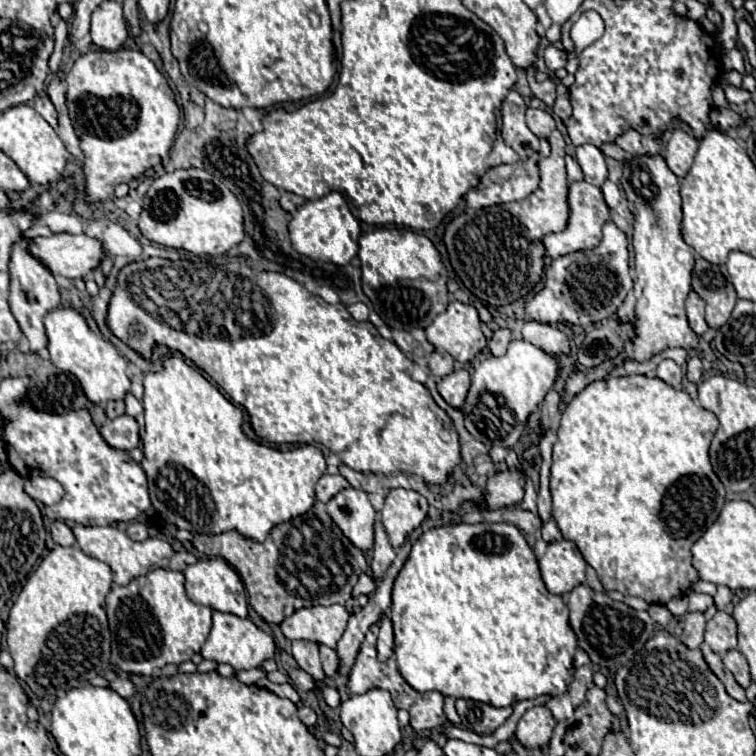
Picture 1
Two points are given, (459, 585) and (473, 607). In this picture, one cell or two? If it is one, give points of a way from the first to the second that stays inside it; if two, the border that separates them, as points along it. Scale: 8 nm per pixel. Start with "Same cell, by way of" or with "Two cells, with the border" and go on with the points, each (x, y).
Same cell, by way of (473, 590)

